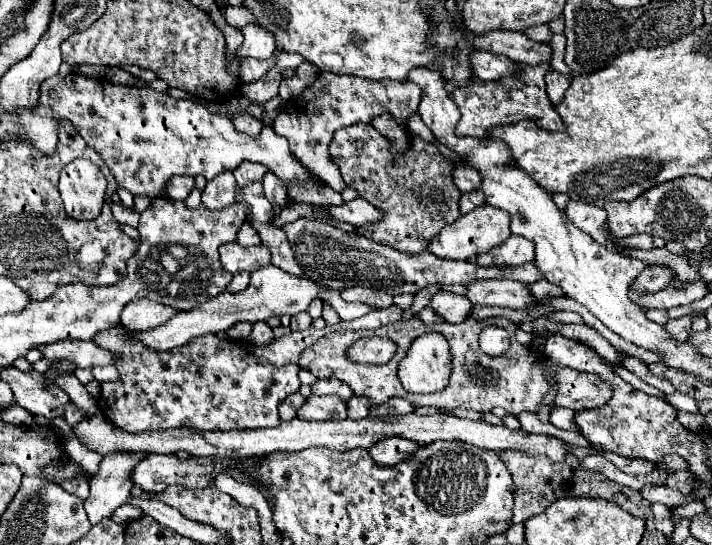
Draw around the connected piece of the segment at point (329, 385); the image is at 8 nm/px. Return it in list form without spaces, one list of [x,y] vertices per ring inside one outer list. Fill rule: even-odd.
[[[322,379],[314,383],[314,395],[338,395],[344,401],[348,401],[354,393],[348,389],[348,385],[344,385],[338,379]]]

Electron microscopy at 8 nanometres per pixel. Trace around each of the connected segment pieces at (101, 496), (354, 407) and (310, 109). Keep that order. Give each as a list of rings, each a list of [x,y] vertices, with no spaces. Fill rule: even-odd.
[[[108,453],[106,463],[100,463],[100,471],[90,479],[90,497],[84,501],[84,509],[92,525],[112,517],[112,513],[126,503],[132,489],[132,469],[148,453]]]
[[[352,397],[348,401],[348,417],[350,419],[362,419],[368,415],[372,407],[372,401],[368,401],[368,397]]]
[[[320,73],[316,83],[308,87],[300,97],[288,101],[280,115],[274,119],[274,131],[290,141],[292,155],[310,171],[320,177],[334,191],[342,191],[346,183],[340,177],[340,171],[330,161],[328,149],[332,141],[332,133],[342,127],[350,127],[358,121],[370,123],[372,117],[382,113],[392,113],[394,119],[404,125],[410,113],[418,111],[420,103],[420,87],[414,83],[400,81],[372,81],[362,77],[340,77],[336,73]]]

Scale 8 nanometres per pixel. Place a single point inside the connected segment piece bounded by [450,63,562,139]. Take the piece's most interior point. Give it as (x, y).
(483, 104)

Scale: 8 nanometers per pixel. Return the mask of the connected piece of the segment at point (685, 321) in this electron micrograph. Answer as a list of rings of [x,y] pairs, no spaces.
[[[684,315],[680,319],[670,319],[664,329],[668,329],[668,333],[672,333],[672,337],[676,337],[676,341],[686,341],[688,333],[690,333],[690,323],[692,323],[694,315]]]

